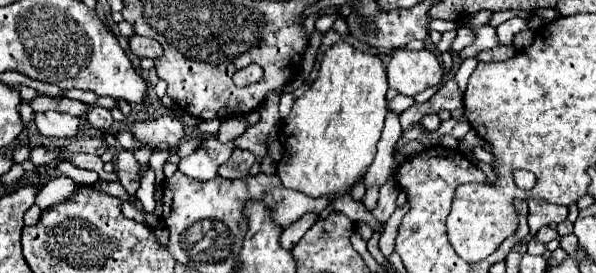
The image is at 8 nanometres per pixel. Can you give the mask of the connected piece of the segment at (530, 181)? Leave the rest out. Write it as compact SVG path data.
M516 170L513 172L513 177L517 186L526 190L530 190L536 183L535 175L525 170Z

